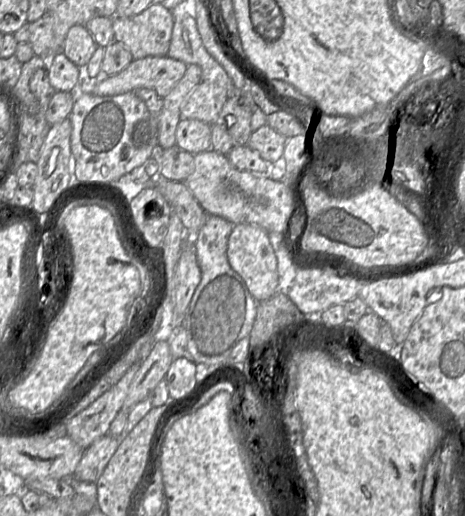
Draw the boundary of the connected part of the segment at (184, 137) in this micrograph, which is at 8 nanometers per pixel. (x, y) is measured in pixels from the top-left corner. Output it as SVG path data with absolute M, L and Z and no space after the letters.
M181 119L176 129L176 145L192 154L211 148L211 124L197 119Z

